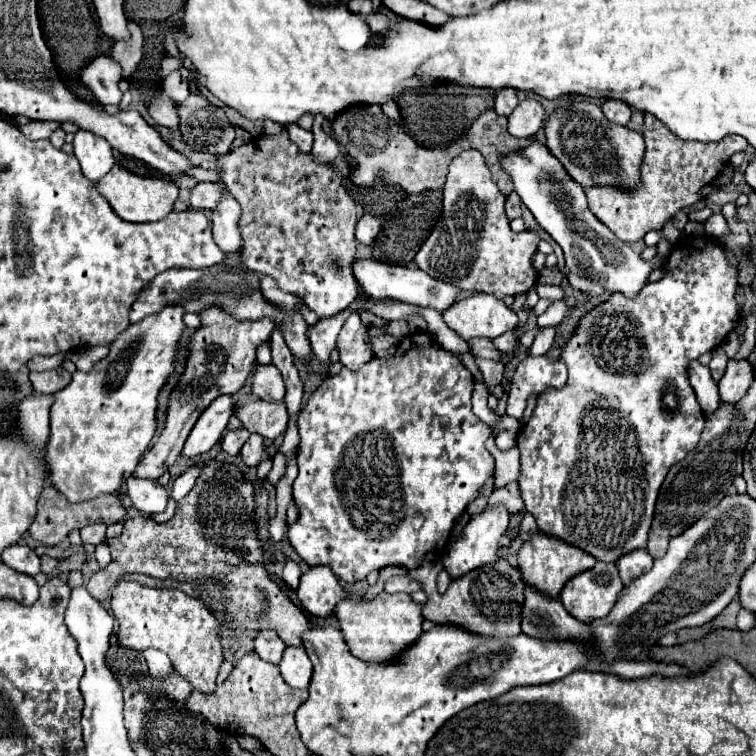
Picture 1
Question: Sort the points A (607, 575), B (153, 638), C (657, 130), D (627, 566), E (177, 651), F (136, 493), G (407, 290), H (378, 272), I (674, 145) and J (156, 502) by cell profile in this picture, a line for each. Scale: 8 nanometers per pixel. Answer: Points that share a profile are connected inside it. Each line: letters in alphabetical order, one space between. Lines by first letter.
A
B E
C I
D
F J
G H

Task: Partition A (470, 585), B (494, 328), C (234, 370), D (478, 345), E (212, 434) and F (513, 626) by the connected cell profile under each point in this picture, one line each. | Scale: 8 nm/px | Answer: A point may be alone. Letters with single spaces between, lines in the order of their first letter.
A F
B
C
D
E

